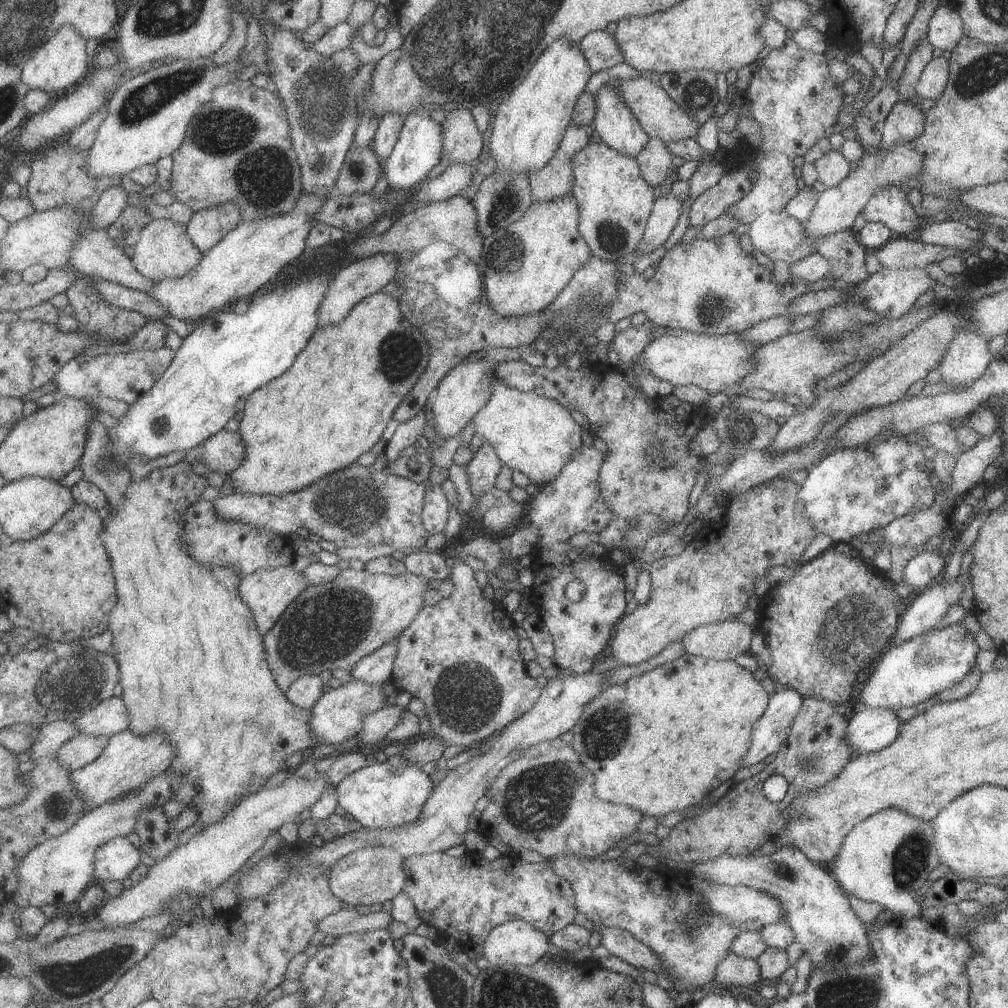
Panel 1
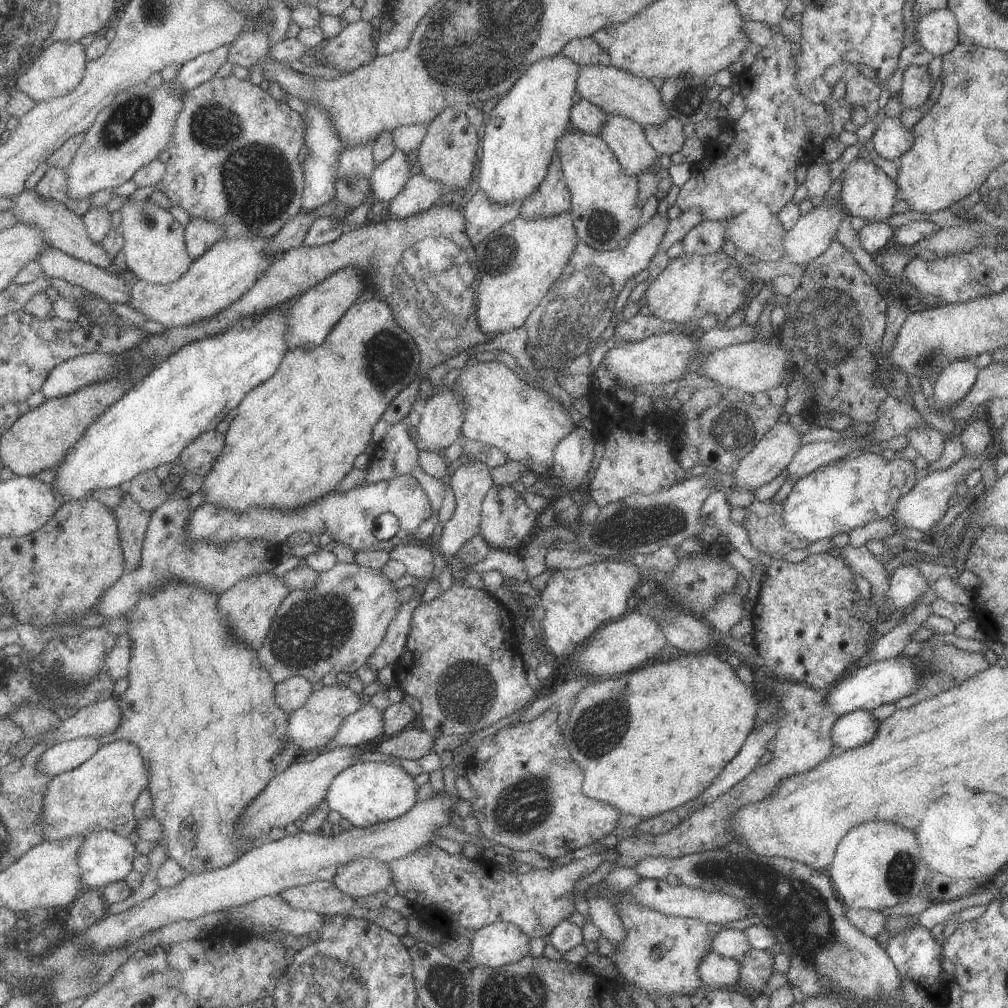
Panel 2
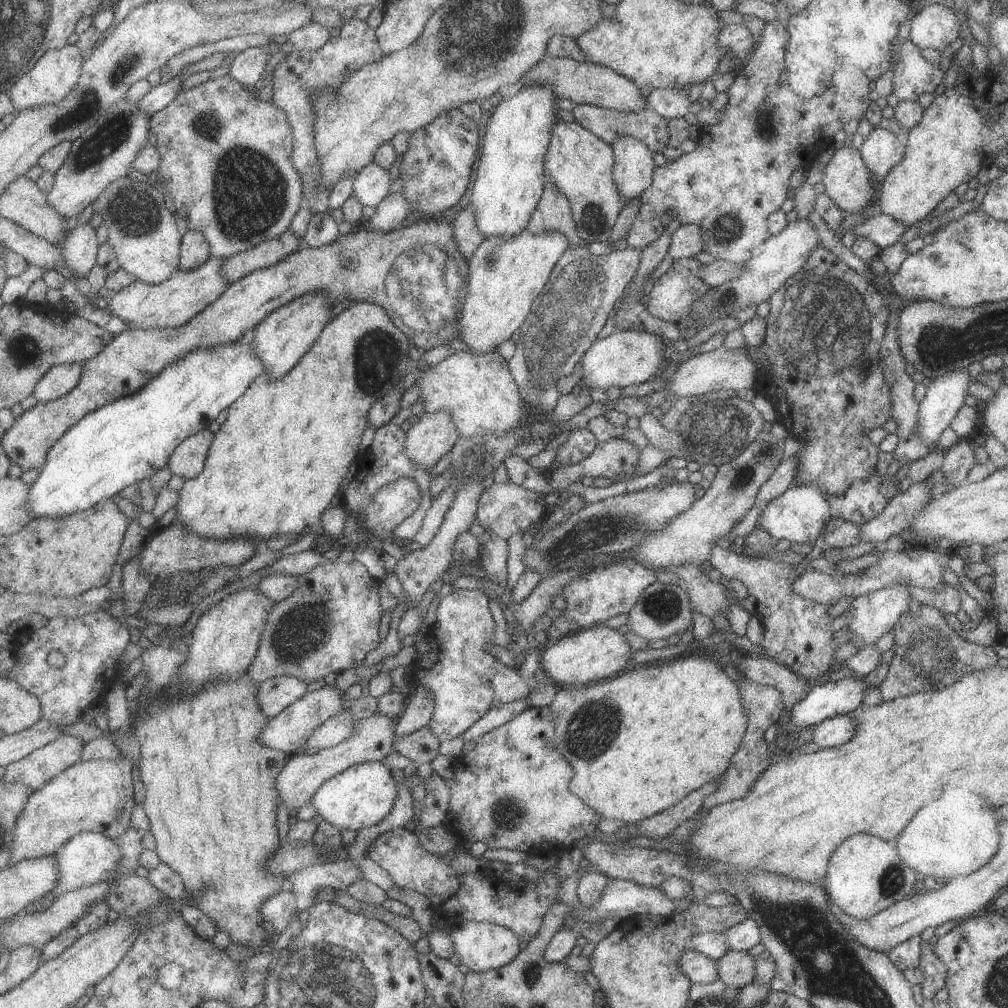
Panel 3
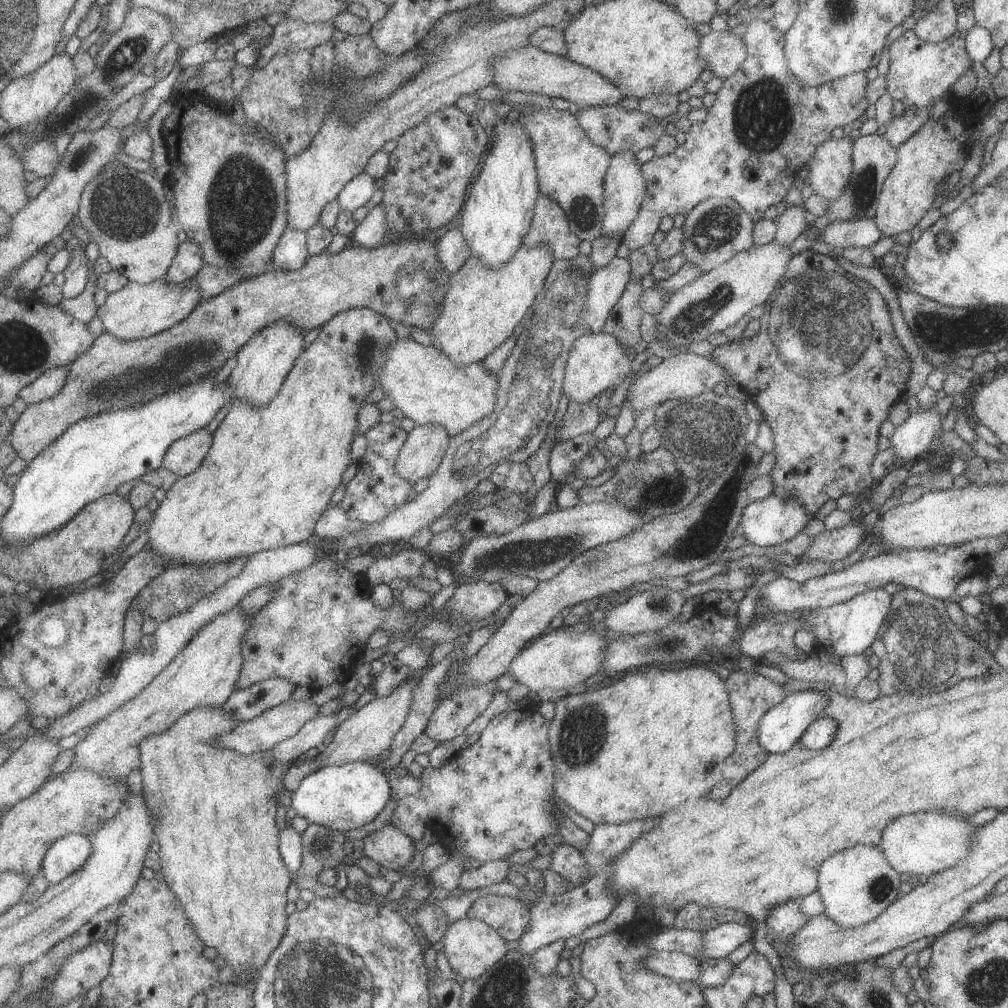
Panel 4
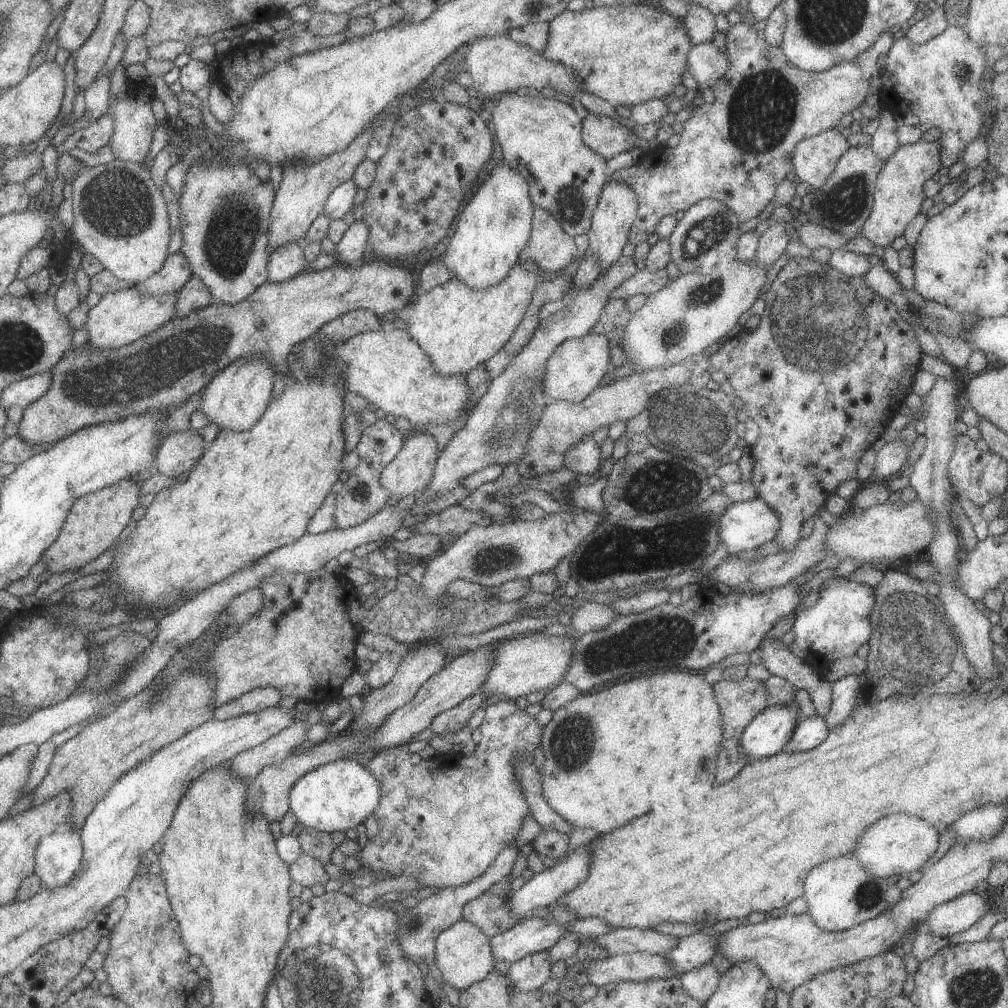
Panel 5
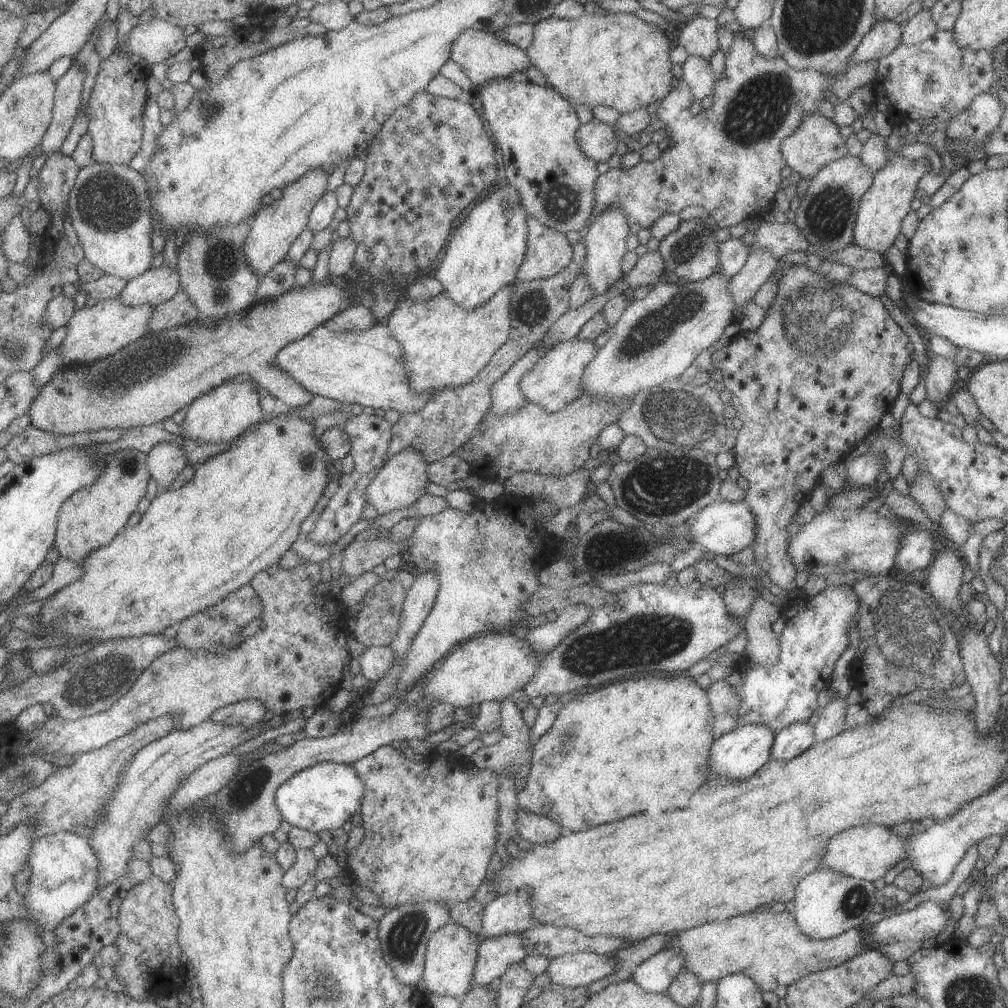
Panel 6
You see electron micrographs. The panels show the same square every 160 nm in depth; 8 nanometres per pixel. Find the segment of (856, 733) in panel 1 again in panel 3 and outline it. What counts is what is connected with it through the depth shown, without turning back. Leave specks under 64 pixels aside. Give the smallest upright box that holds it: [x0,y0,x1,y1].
[813,715,856,749]

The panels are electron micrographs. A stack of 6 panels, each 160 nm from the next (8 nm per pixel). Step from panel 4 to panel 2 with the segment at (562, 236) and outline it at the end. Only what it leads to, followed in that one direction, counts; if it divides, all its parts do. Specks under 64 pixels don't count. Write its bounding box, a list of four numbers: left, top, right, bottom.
[520,152,571,219]

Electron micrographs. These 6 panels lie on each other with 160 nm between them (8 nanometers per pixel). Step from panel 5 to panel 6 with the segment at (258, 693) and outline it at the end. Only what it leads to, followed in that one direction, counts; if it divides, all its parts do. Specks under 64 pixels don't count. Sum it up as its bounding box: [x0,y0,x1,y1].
[211,699,266,728]

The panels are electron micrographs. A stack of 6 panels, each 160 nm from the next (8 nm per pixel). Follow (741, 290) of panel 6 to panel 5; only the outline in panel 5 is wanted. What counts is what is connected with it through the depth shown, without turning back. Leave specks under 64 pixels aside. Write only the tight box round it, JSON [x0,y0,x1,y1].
[754,222,790,269]

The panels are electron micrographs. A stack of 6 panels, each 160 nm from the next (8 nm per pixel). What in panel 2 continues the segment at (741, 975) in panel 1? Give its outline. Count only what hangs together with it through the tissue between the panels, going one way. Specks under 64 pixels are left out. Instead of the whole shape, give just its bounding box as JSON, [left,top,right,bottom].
[699,951,740,989]

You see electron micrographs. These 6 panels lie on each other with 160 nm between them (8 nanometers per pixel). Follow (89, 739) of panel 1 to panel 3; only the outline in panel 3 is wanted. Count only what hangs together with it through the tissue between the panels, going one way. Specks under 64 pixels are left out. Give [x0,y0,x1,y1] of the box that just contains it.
[2,735,86,791]

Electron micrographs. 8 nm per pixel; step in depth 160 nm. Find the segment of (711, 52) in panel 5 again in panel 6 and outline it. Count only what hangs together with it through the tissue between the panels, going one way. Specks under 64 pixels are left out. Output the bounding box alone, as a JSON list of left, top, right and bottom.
[683,55,715,102]

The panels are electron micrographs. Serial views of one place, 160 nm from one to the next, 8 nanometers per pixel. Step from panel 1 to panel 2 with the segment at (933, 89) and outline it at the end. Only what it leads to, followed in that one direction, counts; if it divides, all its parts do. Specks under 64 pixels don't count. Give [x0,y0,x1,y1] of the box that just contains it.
[901,65,934,108]

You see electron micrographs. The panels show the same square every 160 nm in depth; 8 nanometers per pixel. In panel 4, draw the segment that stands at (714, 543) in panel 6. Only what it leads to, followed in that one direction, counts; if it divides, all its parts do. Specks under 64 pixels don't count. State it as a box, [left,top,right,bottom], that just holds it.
[738,495,813,547]

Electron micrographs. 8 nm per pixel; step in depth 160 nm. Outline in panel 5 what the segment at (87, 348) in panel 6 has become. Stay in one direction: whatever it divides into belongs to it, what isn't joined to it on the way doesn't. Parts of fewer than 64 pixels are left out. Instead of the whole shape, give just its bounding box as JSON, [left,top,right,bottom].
[83,285,176,350]

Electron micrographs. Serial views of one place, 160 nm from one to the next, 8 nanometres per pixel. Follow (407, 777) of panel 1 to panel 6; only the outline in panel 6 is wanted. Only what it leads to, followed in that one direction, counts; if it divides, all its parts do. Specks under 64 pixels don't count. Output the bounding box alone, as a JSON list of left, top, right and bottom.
[275,762,365,834]

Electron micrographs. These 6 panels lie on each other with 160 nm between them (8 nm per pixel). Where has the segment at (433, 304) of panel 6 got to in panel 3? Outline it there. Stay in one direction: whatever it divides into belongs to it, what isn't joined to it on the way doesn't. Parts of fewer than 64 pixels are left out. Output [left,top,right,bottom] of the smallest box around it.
[457,227,569,355]

